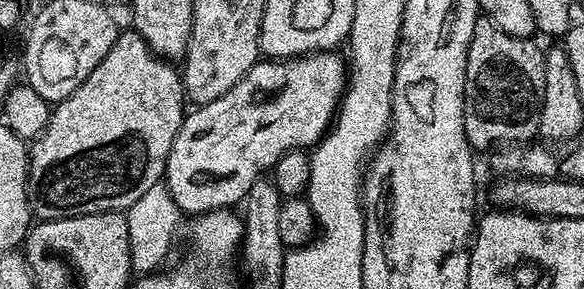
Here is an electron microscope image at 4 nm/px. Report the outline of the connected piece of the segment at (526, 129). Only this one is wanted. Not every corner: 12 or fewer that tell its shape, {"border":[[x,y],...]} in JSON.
{"border":[[477,21],[466,55],[473,150],[539,134],[545,50]]}

